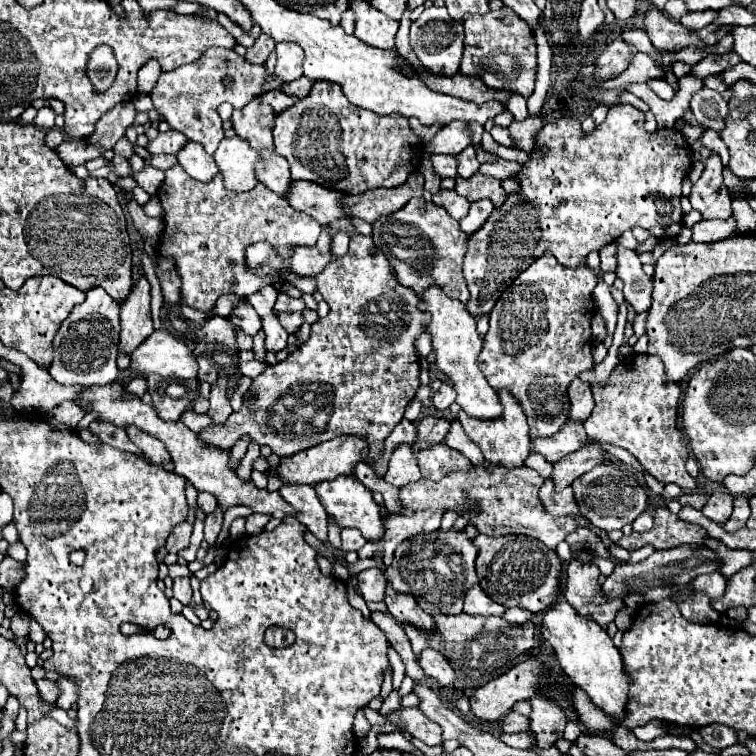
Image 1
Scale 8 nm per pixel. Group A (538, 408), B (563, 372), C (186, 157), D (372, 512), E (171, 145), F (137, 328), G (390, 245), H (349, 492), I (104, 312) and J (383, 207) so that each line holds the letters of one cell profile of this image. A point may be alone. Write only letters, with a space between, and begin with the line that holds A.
A B
C
D H
E
F
G
I
J

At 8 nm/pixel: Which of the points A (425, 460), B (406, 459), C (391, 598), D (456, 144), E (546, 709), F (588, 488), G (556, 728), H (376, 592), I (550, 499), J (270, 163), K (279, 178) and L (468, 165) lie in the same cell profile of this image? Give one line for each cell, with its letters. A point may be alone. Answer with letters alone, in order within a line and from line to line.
A
B
C
D
E G
F
H
I
J K
L

